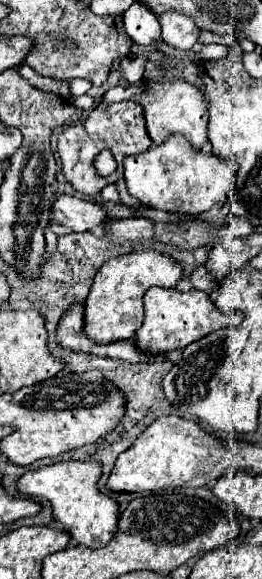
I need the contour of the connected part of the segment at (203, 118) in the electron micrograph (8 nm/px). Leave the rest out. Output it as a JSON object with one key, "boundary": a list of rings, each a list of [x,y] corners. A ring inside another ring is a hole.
{"boundary":[[[185,79],[155,81],[149,83],[137,97],[137,103],[143,107],[144,119],[147,119],[147,131],[155,145],[161,145],[169,133],[183,133],[193,147],[201,149],[207,143],[207,121],[209,121],[209,101],[207,97]]]}

